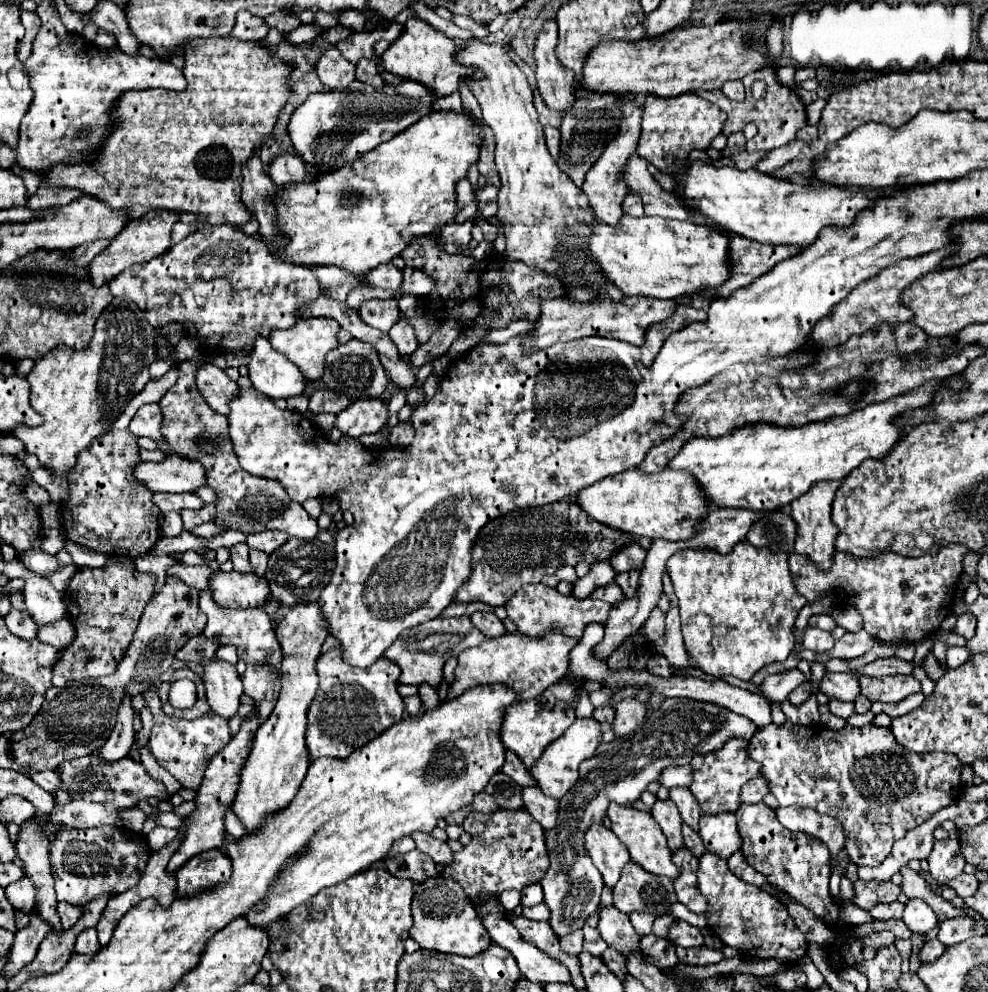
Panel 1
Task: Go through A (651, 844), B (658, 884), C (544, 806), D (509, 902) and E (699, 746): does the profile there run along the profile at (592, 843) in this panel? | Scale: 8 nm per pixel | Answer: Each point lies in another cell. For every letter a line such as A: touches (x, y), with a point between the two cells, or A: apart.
A: touches (621, 842)
B: touches (620, 874)
C: apart
D: apart
E: touches (589, 855)

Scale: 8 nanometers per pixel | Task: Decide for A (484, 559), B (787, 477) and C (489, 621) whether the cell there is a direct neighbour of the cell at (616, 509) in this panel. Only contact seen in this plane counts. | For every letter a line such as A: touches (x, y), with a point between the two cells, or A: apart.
A: touches (600, 522)
B: touches (695, 482)
C: apart

